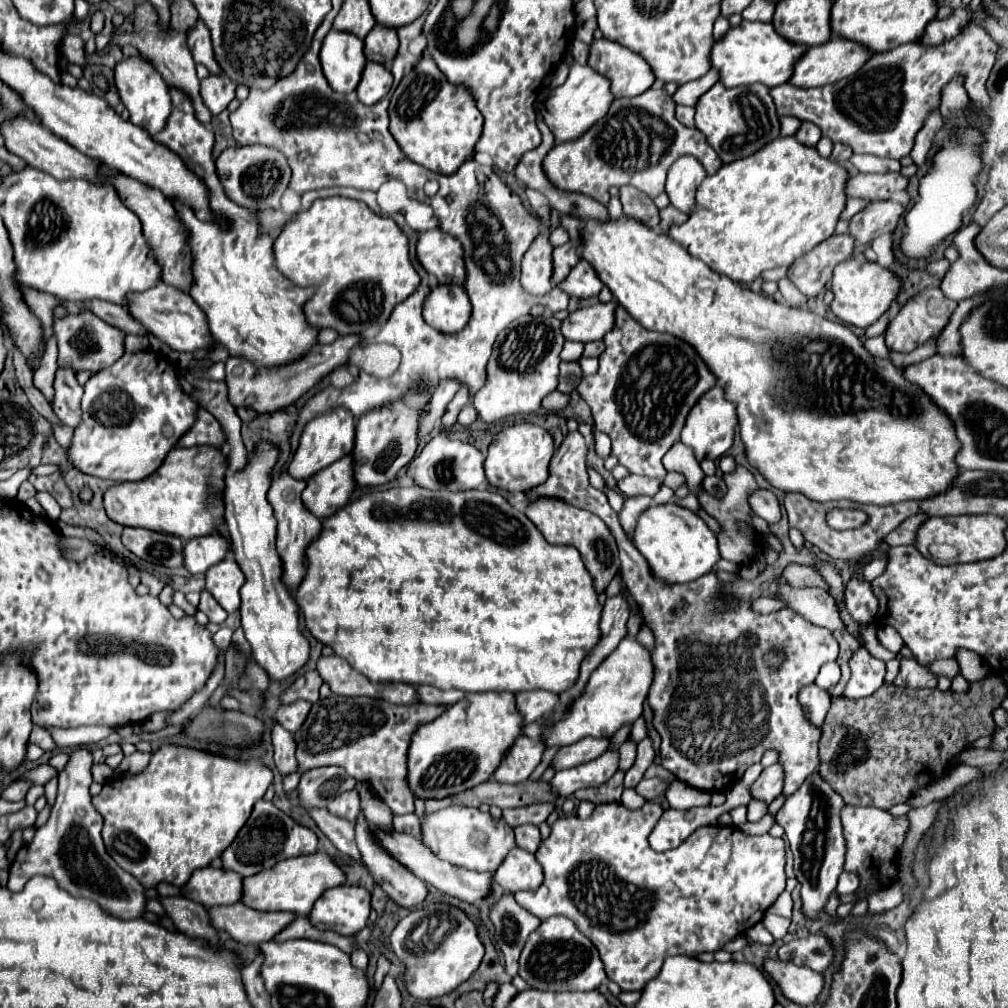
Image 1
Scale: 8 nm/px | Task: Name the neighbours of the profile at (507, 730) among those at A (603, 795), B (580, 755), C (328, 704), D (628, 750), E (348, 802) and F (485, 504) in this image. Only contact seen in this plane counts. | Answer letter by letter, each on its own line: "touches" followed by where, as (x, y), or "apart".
A: apart
B: apart
C: touches (407, 751)
D: apart
E: apart
F: touches (490, 692)

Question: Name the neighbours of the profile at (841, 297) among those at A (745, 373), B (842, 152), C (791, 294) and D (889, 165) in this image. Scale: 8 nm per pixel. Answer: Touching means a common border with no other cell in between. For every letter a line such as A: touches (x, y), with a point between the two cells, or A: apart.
A: touches (846, 324)
B: apart
C: apart
D: apart

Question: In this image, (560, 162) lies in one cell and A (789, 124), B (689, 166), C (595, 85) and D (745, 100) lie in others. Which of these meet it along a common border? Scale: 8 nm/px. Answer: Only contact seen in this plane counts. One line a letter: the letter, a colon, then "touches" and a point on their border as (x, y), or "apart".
A: apart
B: touches (677, 159)
C: touches (589, 127)
D: touches (709, 144)

